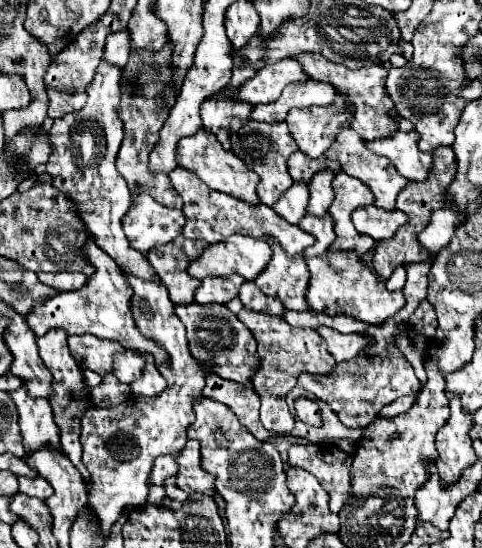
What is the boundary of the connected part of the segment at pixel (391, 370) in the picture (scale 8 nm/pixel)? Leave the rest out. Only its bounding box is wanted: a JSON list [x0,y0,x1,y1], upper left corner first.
[299,260,431,430]

